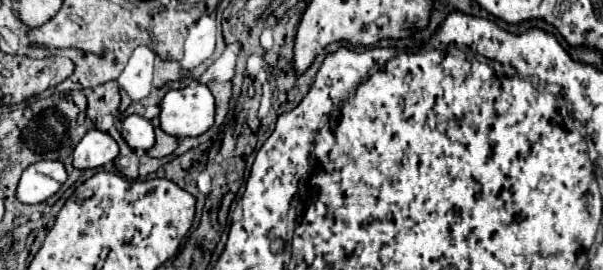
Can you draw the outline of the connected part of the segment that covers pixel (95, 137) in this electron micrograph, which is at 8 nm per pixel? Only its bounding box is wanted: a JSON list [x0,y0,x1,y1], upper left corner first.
[73,129,119,169]

